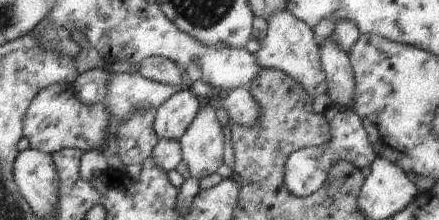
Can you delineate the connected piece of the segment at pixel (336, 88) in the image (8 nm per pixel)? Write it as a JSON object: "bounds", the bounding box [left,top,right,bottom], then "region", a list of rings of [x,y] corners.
{"bounds":[318,36,354,107],"region":[[[331,36],[318,46],[318,57],[330,103],[348,107],[352,103],[354,82],[346,52]]]}

